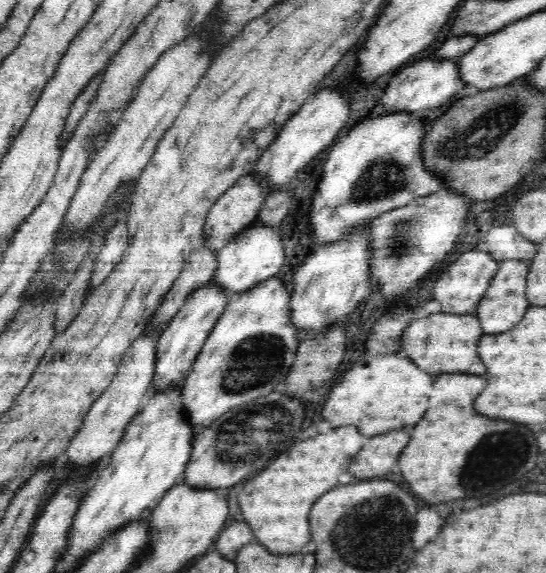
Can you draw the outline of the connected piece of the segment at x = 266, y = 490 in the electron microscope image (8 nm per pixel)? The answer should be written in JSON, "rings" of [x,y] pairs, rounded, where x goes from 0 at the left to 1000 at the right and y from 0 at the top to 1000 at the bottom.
{"rings":[[[625,745],[606,759],[581,759],[570,770],[551,770],[529,784],[529,791],[507,798],[489,818],[471,825],[441,857],[438,881],[449,909],[460,916],[467,937],[498,967],[549,965],[570,941],[566,892],[573,878],[617,850],[617,832],[636,825],[643,794],[661,780],[661,759],[650,745]]]}

